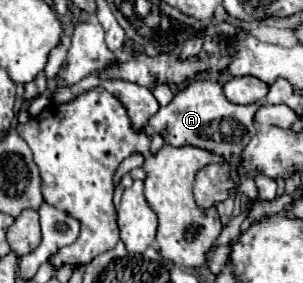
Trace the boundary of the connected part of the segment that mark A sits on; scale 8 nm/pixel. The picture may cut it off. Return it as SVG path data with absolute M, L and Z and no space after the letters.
M196 80L184 90L176 92L168 106L162 106L154 116L150 116L144 124L144 132L146 136L160 134L164 144L176 148L194 146L224 158L226 154L234 154L234 150L242 150L242 146L246 146L246 142L250 142L250 138L256 134L254 110L258 110L258 104L240 106L228 102L218 82Z

